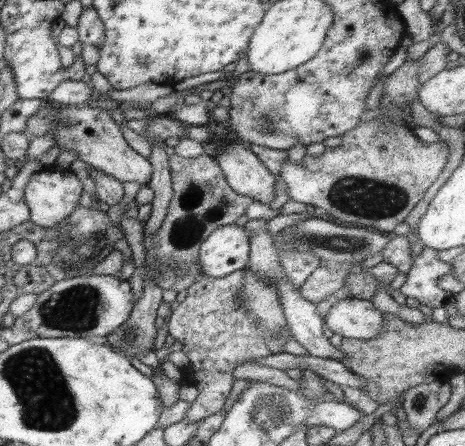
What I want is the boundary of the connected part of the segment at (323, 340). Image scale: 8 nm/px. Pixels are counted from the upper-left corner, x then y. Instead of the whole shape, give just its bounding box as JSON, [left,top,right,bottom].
[279,280,347,362]

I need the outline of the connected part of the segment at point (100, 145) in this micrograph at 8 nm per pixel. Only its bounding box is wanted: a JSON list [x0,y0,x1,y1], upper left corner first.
[25,102,153,186]

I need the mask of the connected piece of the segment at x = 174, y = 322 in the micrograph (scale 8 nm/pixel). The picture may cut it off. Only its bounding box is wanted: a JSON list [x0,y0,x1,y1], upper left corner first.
[167,270,279,424]

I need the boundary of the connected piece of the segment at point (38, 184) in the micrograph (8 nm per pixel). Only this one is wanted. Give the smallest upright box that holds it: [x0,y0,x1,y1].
[25,168,81,228]

